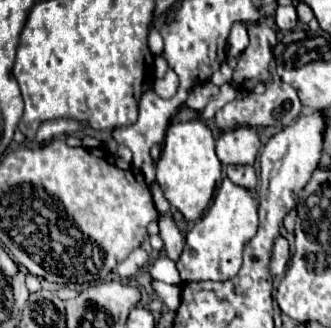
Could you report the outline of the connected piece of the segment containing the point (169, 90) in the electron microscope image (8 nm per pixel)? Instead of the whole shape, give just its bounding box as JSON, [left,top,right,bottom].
[152,70,178,98]

